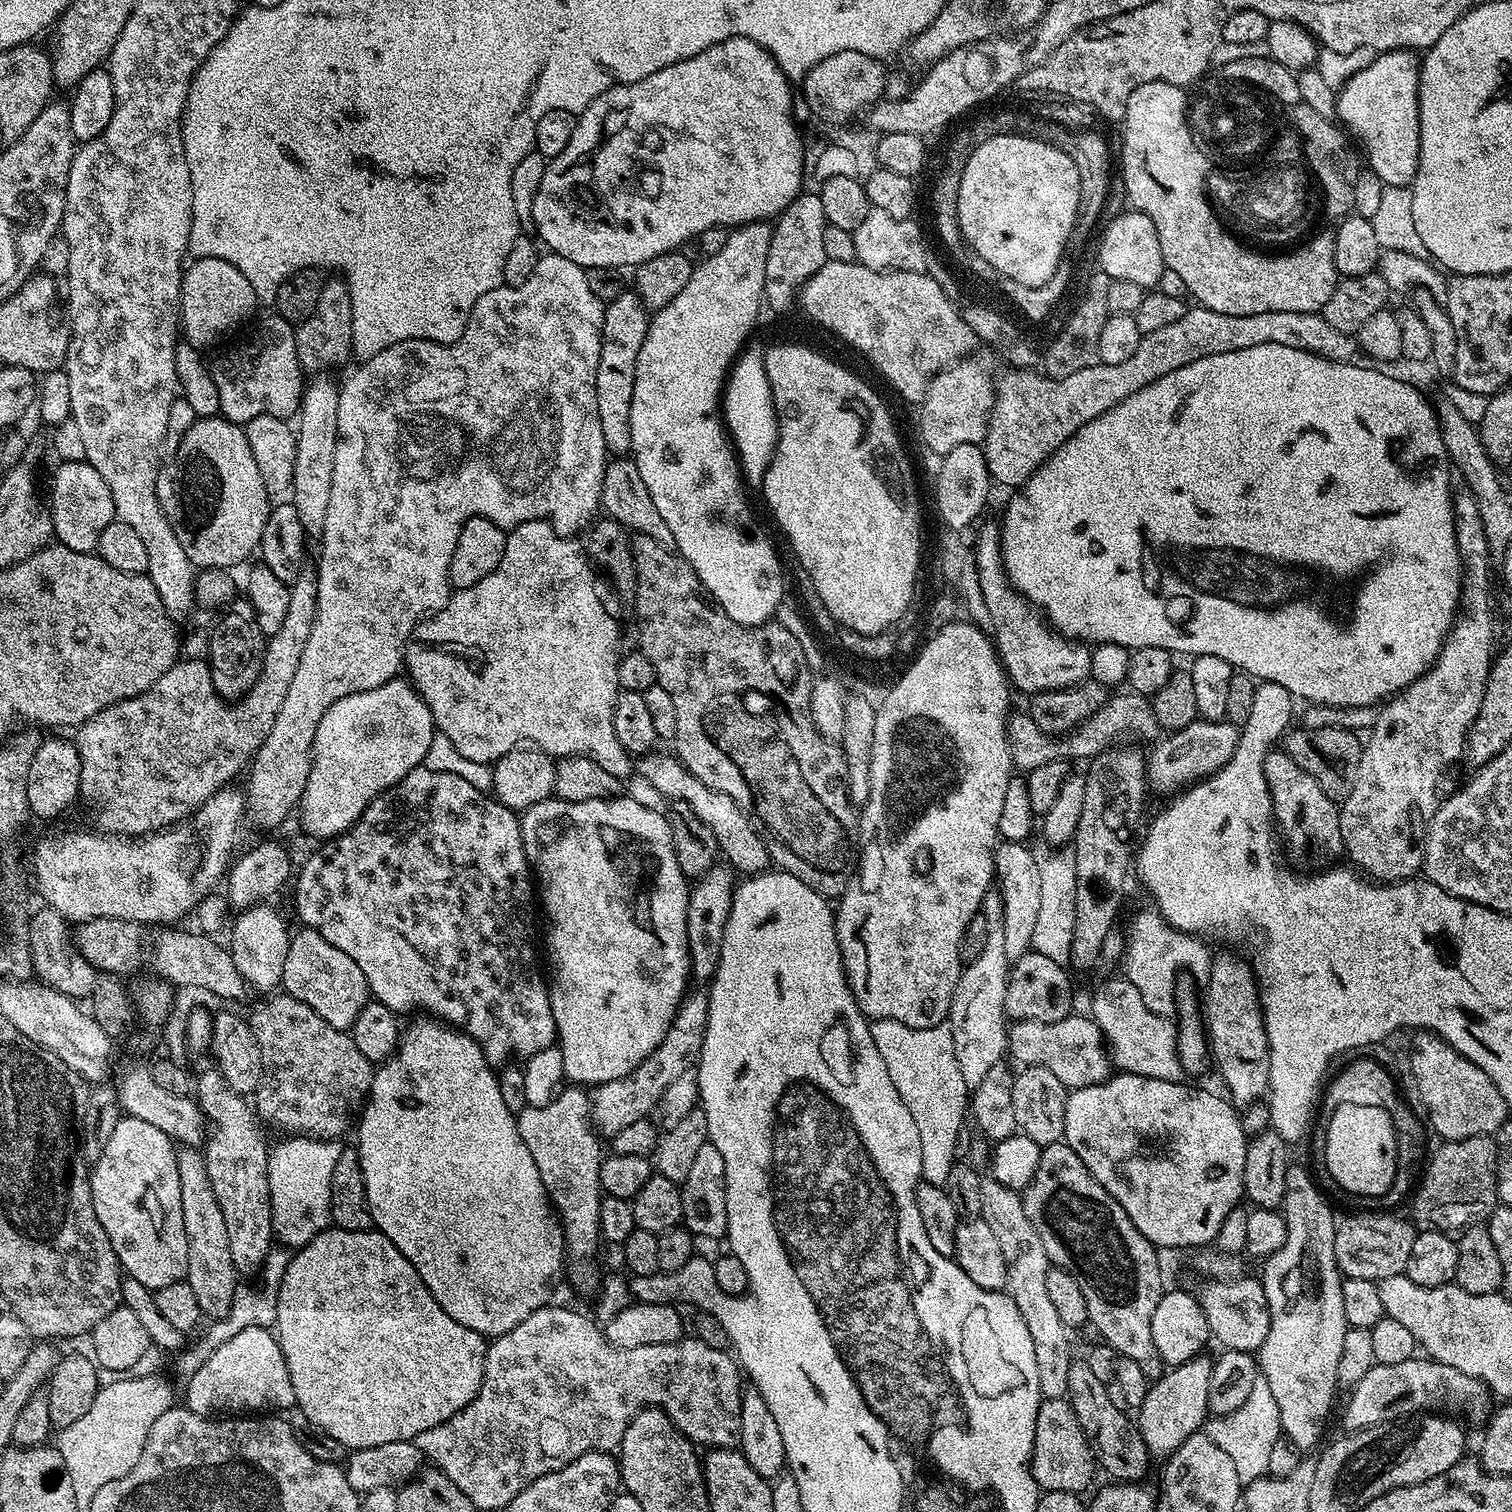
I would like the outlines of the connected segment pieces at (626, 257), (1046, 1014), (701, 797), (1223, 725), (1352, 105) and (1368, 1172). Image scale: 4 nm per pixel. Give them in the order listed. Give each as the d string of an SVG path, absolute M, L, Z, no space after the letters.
M735 36L702 50L702 54L694 54L694 58L662 66L662 70L638 82L617 84L602 93L597 100L588 101L587 108L579 113L566 150L548 160L546 174L542 174L534 194L532 228L539 243L543 247L545 244L548 252L570 258L570 262L585 270L594 266L614 266L628 270L650 258L658 258L658 254L666 254L695 241L702 230L732 230L742 224L768 222L779 216L800 195L800 183L804 180L804 144L800 141L800 132L792 117L792 88L788 84L791 84L789 77L784 75L776 59L765 48L758 46L758 42L750 42L750 38Z
M1031 950L1022 954L1022 958L1011 961L1008 969L1008 985L1006 986L1006 1010L1009 1021L1033 1020L1034 1022L1054 1023L1073 1015L1072 980L1068 977L1067 971L1069 972L1069 969L1061 961L1046 958L1046 954L1038 954Z
M645 755L638 764L638 772L648 779L649 786L658 795L665 796L665 801L686 802L686 806L690 806L690 810L694 810L694 814L698 814L698 818L702 818L702 822L706 822L706 826L710 826L710 834L714 834L719 855L723 859L725 856L729 860L725 861L737 873L759 874L765 871L770 864L768 847L764 844L764 838L760 835L756 825L738 806L738 802L734 802L734 798L730 798L730 794L722 794L703 784L698 777L690 774L688 767L681 764L675 755L656 755Z
M1197 718L1182 730L1169 732L1147 753L1147 787L1167 794L1176 794L1195 785L1198 780L1213 776L1218 769L1226 766L1238 746L1240 728L1228 720L1205 720Z
M1412 50L1381 52L1370 66L1359 70L1345 81L1336 97L1336 116L1339 123L1358 141L1367 167L1381 179L1384 185L1390 187L1407 188L1416 178L1420 157L1418 90L1420 89L1421 63L1421 57Z
M1340 1104L1328 1119L1324 1164L1335 1183L1356 1196L1384 1196L1396 1177L1396 1135L1390 1114L1378 1106Z

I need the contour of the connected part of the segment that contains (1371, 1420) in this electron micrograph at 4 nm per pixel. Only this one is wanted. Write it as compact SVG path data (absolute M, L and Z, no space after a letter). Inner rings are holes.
M1411 1358L1397 1364L1373 1364L1354 1385L1351 1385L1348 1401L1340 1420L1345 1431L1360 1431L1375 1424L1395 1422L1405 1414L1416 1414L1421 1410L1432 1410L1435 1404L1453 1404L1461 1408L1472 1420L1483 1421L1489 1415L1490 1393L1480 1380L1454 1370L1454 1366L1437 1364L1431 1358ZM1484 1416L1484 1417L1483 1417Z

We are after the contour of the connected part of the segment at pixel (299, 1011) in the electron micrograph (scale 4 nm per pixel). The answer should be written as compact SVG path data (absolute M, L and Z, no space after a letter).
M272 994L265 1000L268 1001L261 1008L253 1010L250 1023L254 1042L258 1042L258 1050L262 1054L263 1079L280 1083L280 1089L273 1094L268 1104L272 1111L268 1116L269 1122L276 1128L285 1128L288 1134L314 1136L317 1140L340 1138L351 1124L353 1127L354 1117L368 1099L368 1093L372 1090L374 1064L358 1050L347 1031L335 1029L298 998L287 994Z

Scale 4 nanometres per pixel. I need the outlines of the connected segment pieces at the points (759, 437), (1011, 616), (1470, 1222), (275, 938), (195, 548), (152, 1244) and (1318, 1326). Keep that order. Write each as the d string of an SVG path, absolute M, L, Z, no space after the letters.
M751 344L737 357L730 370L722 396L722 416L729 437L740 461L741 475L745 485L756 492L763 489L766 470L775 452L779 428L773 392L766 378L765 347Z
M1023 600L1020 604L986 604L990 610L996 653L1004 665L1011 687L1017 693L1066 690L1084 683L1092 675L1092 648L1087 643L1060 635L1039 608Z
M1491 1135L1475 1136L1465 1140L1444 1140L1441 1145L1433 1156L1431 1153L1427 1157L1422 1179L1411 1201L1411 1219L1425 1229L1447 1233L1451 1233L1452 1228L1463 1230L1487 1221L1500 1199L1496 1177L1495 1139Z
M261 902L243 909L237 915L240 917L232 928L232 944L230 943L234 966L241 972L245 983L253 989L256 987L258 991L264 992L263 994L281 987L290 939L287 922L271 908L270 904Z
M201 416L186 430L176 452L171 453L159 465L157 474L157 498L162 514L170 524L172 531L190 563L200 570L232 570L248 555L255 553L260 546L262 530L270 511L270 494L262 486L262 474L254 463L254 454L250 454L250 442L246 442L243 427L225 420L223 416Z
M125 1115L90 1172L92 1208L125 1273L148 1289L170 1286L188 1275L188 1243L182 1222L177 1149L156 1126Z
M1275 1251L1274 1254L1265 1257L1263 1261L1262 1274L1260 1274L1260 1281L1263 1290L1266 1293L1267 1305L1270 1306L1271 1326L1270 1333L1266 1336L1259 1351L1256 1353L1257 1364L1261 1377L1268 1381L1268 1385L1278 1403L1280 1410L1280 1420L1283 1435L1288 1442L1295 1445L1297 1451L1306 1452L1312 1449L1320 1440L1328 1422L1328 1416L1336 1396L1336 1388L1339 1389L1340 1383L1337 1378L1338 1361L1342 1356L1343 1339L1345 1337L1345 1330L1348 1327L1346 1322L1345 1310L1343 1309L1342 1299L1342 1284L1343 1277L1340 1269L1337 1266L1337 1260L1280 1260L1280 1254Z

